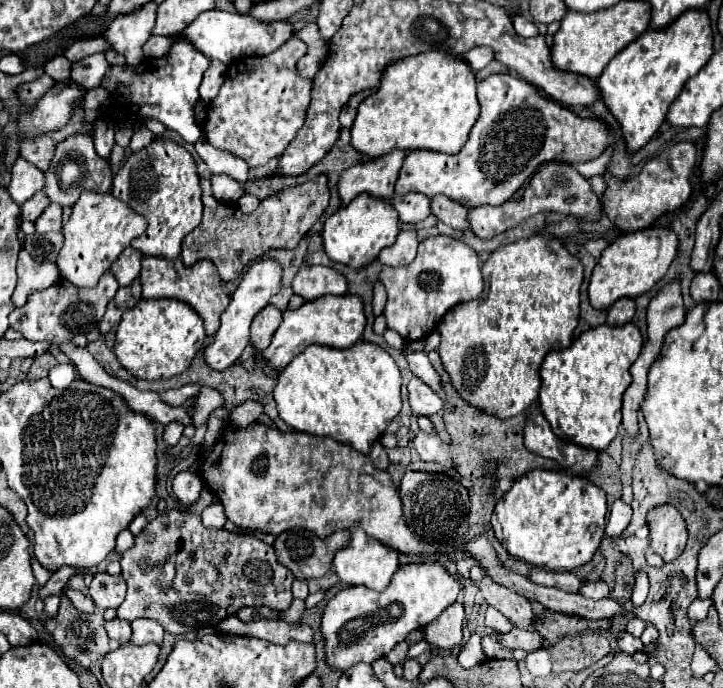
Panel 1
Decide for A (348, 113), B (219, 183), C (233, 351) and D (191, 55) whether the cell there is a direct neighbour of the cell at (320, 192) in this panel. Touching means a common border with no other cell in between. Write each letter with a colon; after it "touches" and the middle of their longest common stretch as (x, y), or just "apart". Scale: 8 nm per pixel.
A: apart
B: touches (216, 197)
C: touches (246, 268)
D: apart

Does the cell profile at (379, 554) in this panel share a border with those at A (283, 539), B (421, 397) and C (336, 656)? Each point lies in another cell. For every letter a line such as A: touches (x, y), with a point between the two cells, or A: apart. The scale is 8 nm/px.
A: touches (339, 549)
B: apart
C: touches (371, 587)

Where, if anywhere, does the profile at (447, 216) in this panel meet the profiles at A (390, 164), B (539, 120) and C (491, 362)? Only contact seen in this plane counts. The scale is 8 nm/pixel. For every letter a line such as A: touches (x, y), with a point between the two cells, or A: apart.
A: apart
B: touches (452, 199)
C: apart

